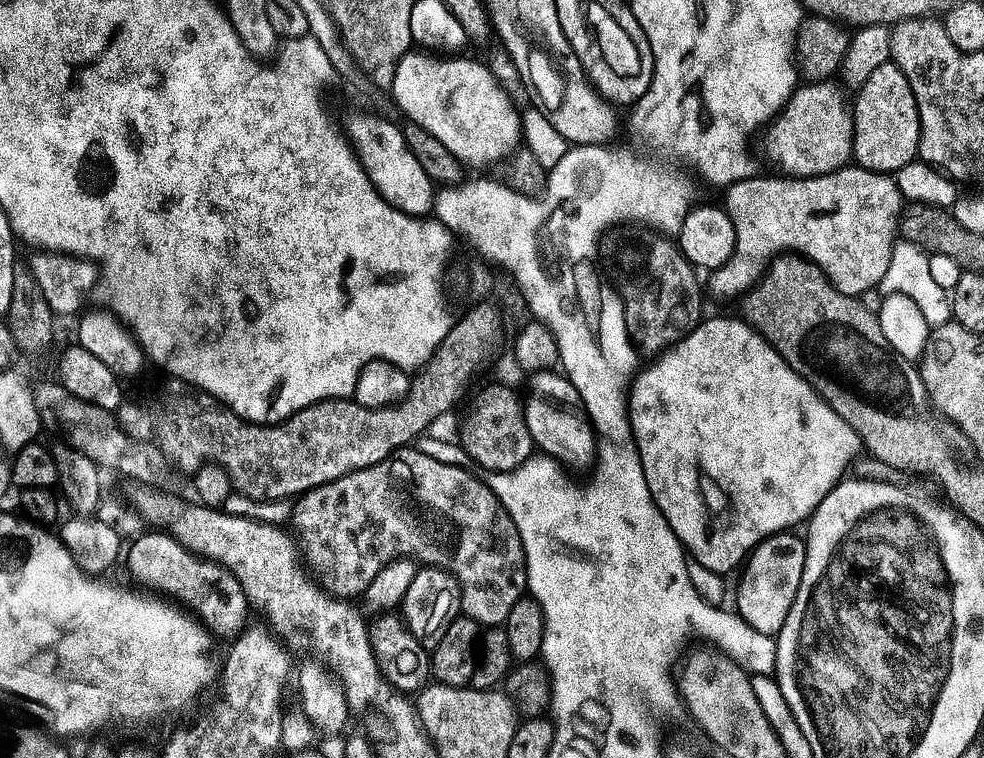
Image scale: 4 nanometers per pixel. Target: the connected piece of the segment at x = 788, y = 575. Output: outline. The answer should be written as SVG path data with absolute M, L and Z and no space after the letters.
M796 534L769 536L764 543L756 547L740 580L740 589L736 592L735 611L745 621L747 627L758 634L779 637L782 626L798 598L802 586L802 574L806 570L808 545Z

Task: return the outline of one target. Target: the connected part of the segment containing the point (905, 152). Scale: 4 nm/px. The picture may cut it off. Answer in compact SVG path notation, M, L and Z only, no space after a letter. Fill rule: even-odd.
M884 64L874 70L874 75L876 80L871 80L872 84L864 81L868 86L868 92L862 92L864 104L868 104L868 100L872 100L872 104L880 104L880 112L884 112L884 124L880 124L880 128L872 124L872 136L868 136L868 144L864 144L864 148L868 148L868 152L876 152L876 156L884 160L885 174L896 174L917 159L922 139L920 115L910 84L906 82L902 70L898 70L896 64Z

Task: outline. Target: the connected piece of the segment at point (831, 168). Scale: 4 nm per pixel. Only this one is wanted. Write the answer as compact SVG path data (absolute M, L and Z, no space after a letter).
M835 83L801 85L763 133L767 158L787 175L813 179L839 172L853 159L854 120L849 103Z

